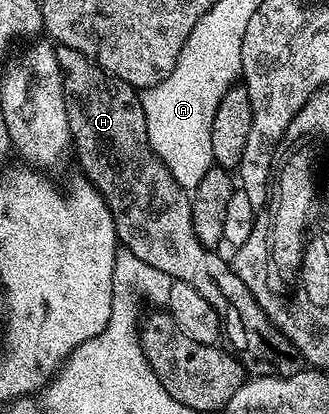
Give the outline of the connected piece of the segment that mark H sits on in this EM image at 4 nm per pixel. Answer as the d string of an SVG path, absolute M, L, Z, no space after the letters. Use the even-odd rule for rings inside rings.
M56 45L55 56L57 58L57 64L63 73L63 95L65 96L65 108L67 109L67 115L69 116L69 128L71 129L71 136L73 139L73 152L75 150L76 154L79 156L79 164L84 170L82 170L82 173L85 175L87 181L92 182L93 185L99 189L99 193L102 194L105 201L107 201L107 207L109 208L109 212L113 218L113 224L115 225L116 239L118 239L126 249L133 251L139 260L145 260L145 264L149 264L153 268L165 272L174 281L184 282L193 288L197 288L197 292L201 292L201 296L205 296L205 300L209 300L209 304L213 304L213 308L219 317L219 323L223 326L222 337L225 339L225 342L227 338L228 343L226 342L226 345L230 347L235 357L242 362L244 371L246 371L248 375L262 376L264 378L284 378L285 376L296 374L298 370L304 369L304 359L300 357L298 353L293 352L291 342L285 337L282 329L280 329L276 323L275 326L271 323L270 316L263 311L264 307L256 302L253 292L249 292L249 288L245 288L245 280L241 280L241 276L237 276L231 270L230 261L228 261L226 257L222 258L221 255L215 254L219 252L203 246L201 240L197 240L197 236L193 232L190 193L184 190L182 186L179 186L177 180L173 180L173 176L169 170L165 168L163 161L152 152L151 145L147 142L147 125L145 124L145 112L143 111L143 99L140 91L129 83L122 82L120 78L113 77L112 74L101 69L96 62L90 62L86 56L73 48Z

